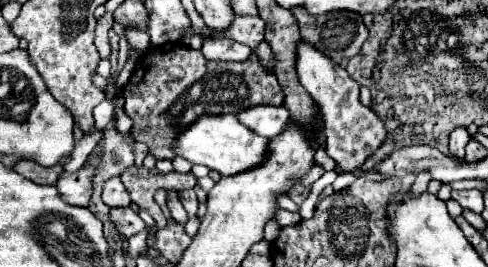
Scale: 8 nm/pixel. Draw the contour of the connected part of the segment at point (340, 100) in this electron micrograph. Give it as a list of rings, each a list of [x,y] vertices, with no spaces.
[[[302,40],[296,46],[296,72],[300,84],[310,92],[316,106],[322,110],[328,156],[332,156],[342,170],[360,168],[364,160],[384,142],[386,136],[384,122],[360,102],[360,84],[354,82],[348,72],[332,58],[316,50],[316,46],[310,42]]]

